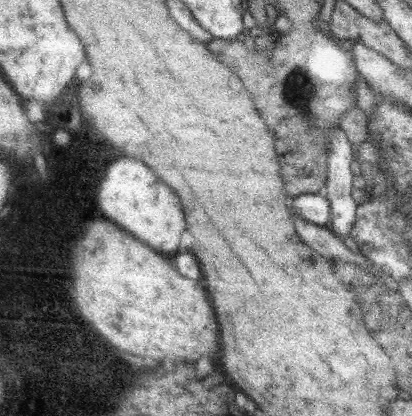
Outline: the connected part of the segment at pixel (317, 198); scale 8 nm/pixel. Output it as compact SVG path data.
M319 193L293 198L290 211L294 216L319 226L328 226L331 219L329 200Z

